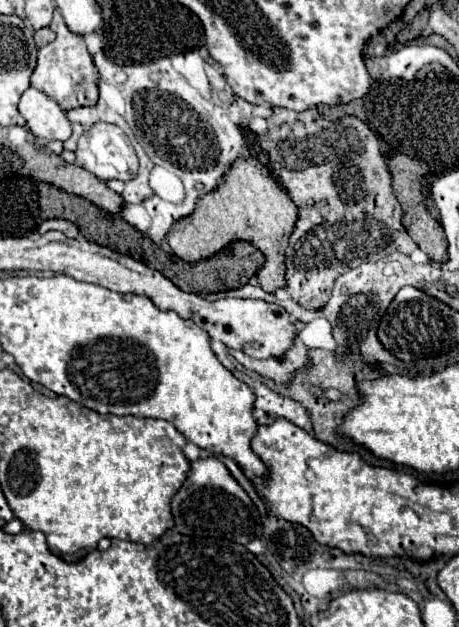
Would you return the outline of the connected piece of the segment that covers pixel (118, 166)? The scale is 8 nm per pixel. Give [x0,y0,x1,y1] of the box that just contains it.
[75,122,137,180]

